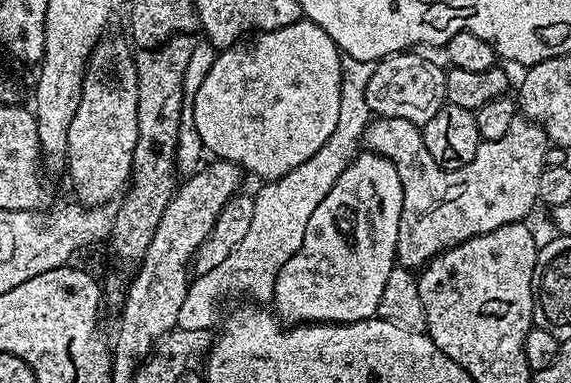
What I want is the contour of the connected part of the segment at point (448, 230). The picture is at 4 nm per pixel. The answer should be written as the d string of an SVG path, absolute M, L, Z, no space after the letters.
M518 115L503 139L482 141L471 163L461 165L458 169L446 169L438 165L437 160L427 151L425 134L418 125L398 117L377 117L365 126L363 145L368 152L386 157L398 169L399 179L402 180L403 205L396 260L404 268L417 271L444 249L455 247L472 237L487 235L504 225L524 222L533 205L538 204L539 175L545 169L545 156L551 142L541 126L524 115Z

